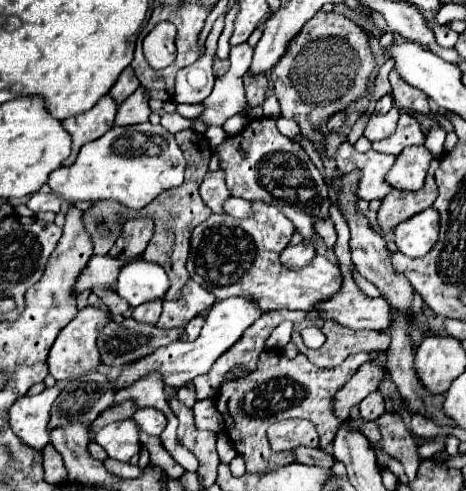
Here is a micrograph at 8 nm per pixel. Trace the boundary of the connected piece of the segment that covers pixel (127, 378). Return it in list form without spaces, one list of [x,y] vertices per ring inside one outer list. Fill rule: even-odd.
[[[230,297],[226,301],[218,301],[206,315],[206,323],[198,335],[196,341],[174,341],[158,351],[154,351],[148,357],[142,357],[138,361],[134,361],[132,365],[128,365],[116,379],[114,389],[124,389],[134,385],[136,381],[144,379],[150,373],[160,373],[162,375],[162,383],[174,389],[180,389],[182,385],[186,385],[188,381],[192,381],[194,377],[208,373],[210,367],[214,365],[214,361],[226,353],[240,337],[242,333],[260,317],[260,309],[258,305],[254,305],[254,301],[250,299],[242,299],[242,297]]]

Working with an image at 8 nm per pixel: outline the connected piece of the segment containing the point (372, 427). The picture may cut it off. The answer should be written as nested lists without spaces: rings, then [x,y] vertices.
[[[370,421],[364,423],[361,427],[361,432],[371,441],[373,445],[377,445],[381,441],[381,435],[378,431],[376,421]]]

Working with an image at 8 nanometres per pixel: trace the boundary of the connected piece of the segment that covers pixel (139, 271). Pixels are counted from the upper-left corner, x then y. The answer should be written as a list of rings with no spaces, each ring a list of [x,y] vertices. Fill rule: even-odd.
[[[144,259],[132,261],[126,267],[122,267],[116,285],[116,293],[122,299],[126,299],[132,307],[154,299],[164,299],[168,289],[170,289],[170,281],[164,269]]]

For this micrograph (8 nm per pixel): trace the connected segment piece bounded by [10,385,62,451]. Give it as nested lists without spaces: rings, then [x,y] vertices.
[[[54,385],[40,395],[22,397],[10,409],[10,427],[18,439],[30,449],[42,451],[48,445],[48,421],[50,409],[62,387]]]

